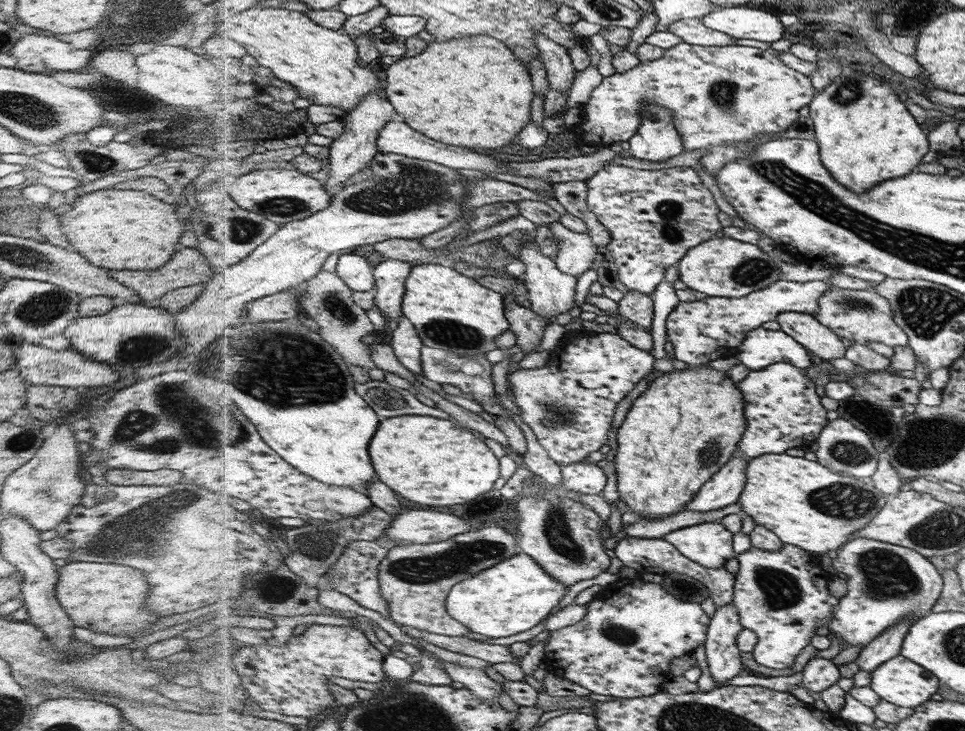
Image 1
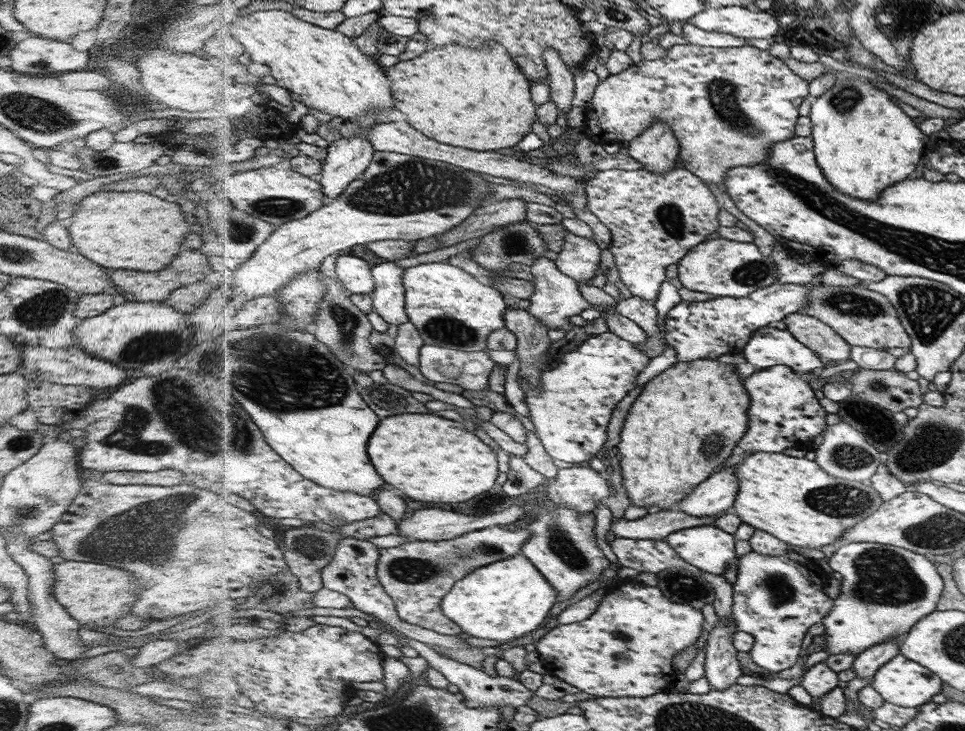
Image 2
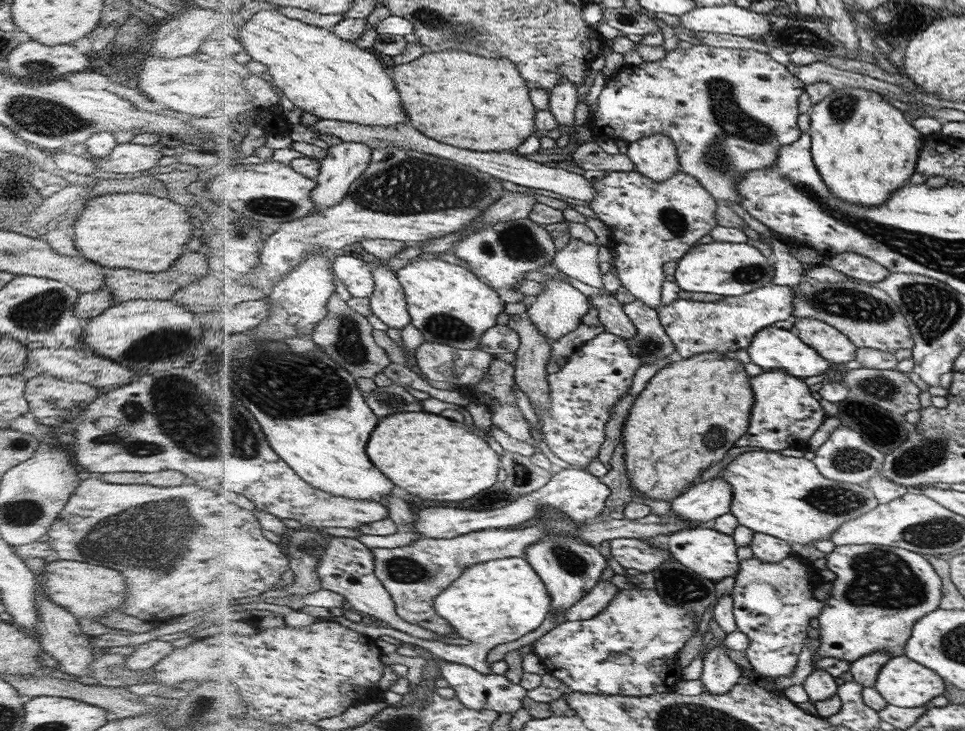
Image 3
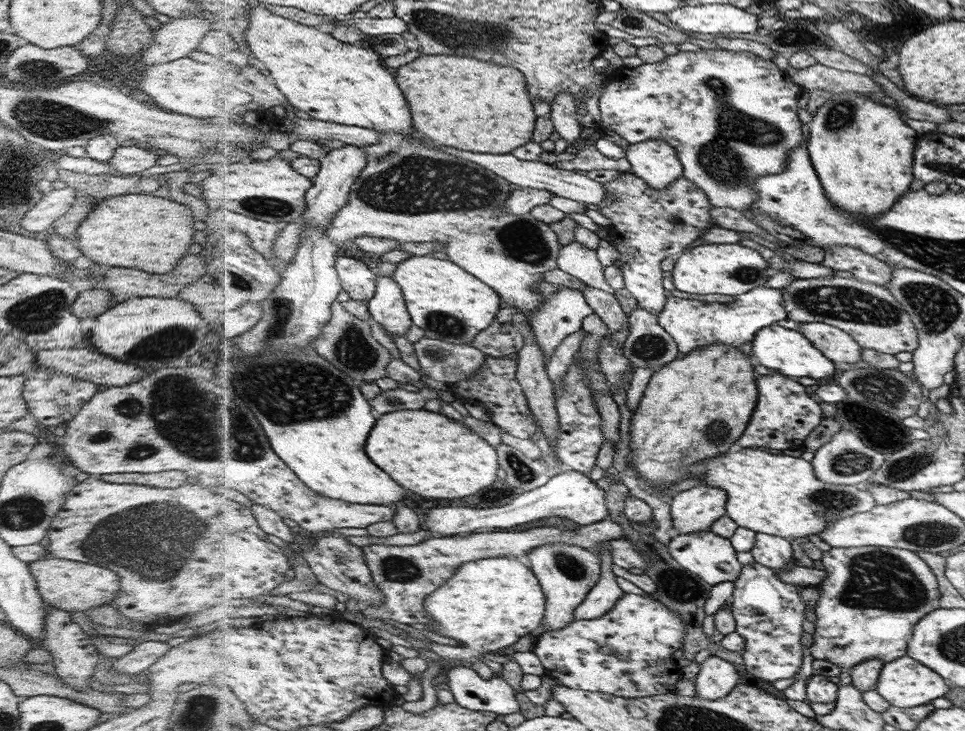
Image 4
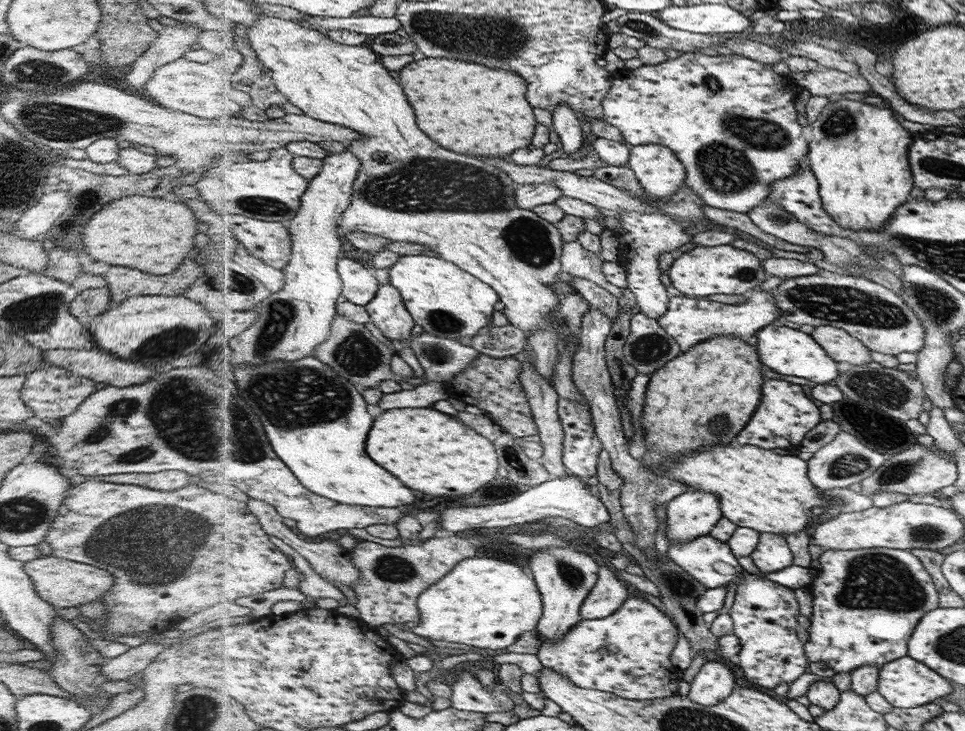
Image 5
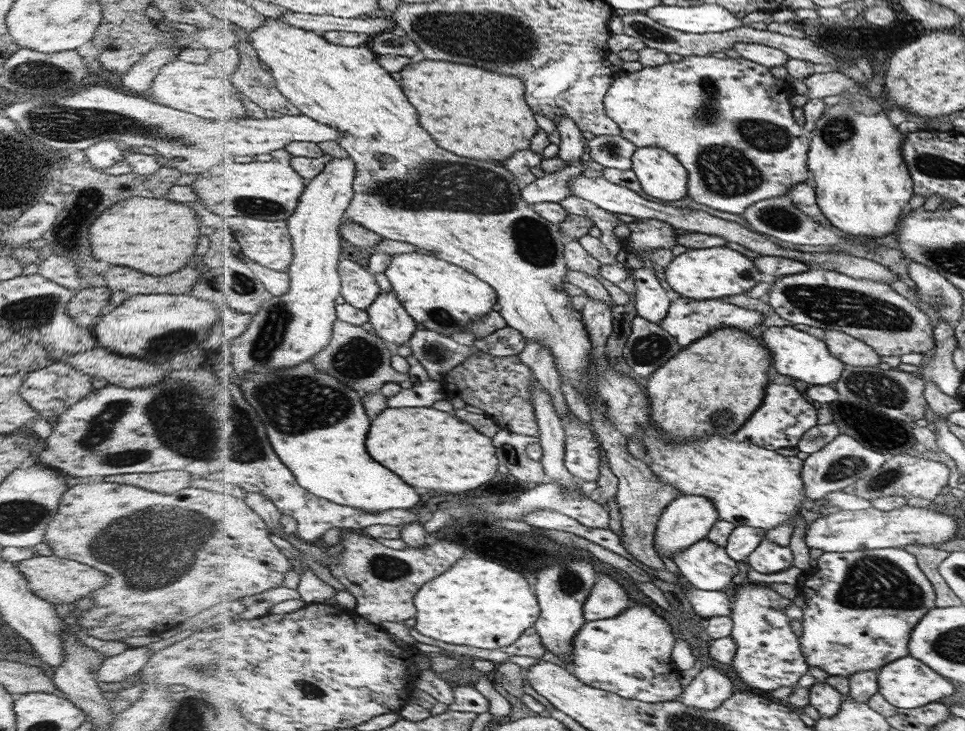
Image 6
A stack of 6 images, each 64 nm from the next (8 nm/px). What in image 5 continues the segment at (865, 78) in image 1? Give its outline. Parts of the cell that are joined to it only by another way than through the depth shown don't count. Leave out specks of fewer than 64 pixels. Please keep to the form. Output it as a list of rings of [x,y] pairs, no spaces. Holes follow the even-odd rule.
[[[832,96],[835,101],[829,101],[820,113],[820,116],[810,124],[810,150],[808,151],[808,162],[819,181],[819,196],[823,200],[823,207],[836,219],[842,226],[852,230],[875,230],[882,229],[887,222],[894,216],[894,210],[900,208],[908,200],[908,194],[912,190],[912,173],[910,163],[910,146],[912,142],[912,132],[902,128],[899,120],[894,120],[893,110],[885,104],[868,104],[858,100],[839,99],[840,96]]]

